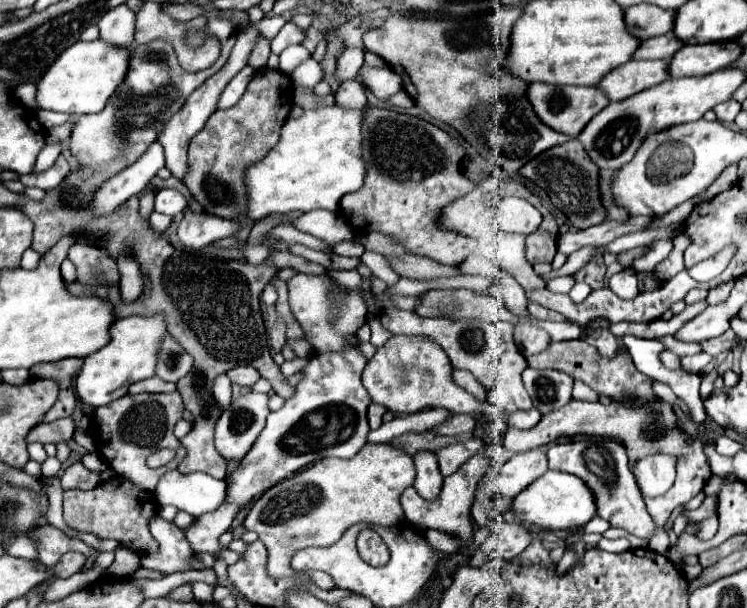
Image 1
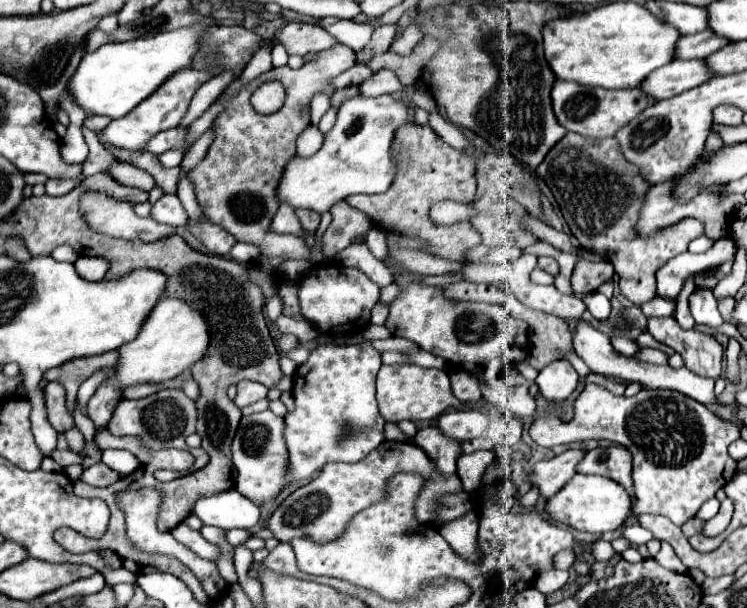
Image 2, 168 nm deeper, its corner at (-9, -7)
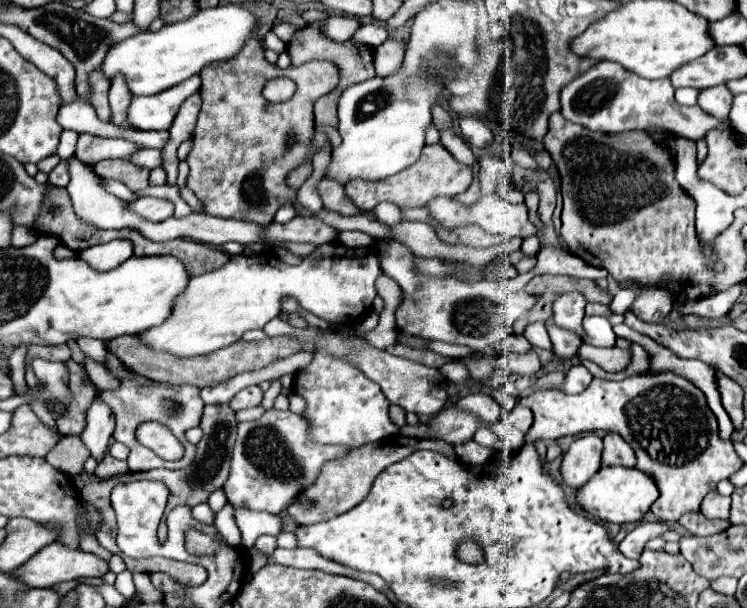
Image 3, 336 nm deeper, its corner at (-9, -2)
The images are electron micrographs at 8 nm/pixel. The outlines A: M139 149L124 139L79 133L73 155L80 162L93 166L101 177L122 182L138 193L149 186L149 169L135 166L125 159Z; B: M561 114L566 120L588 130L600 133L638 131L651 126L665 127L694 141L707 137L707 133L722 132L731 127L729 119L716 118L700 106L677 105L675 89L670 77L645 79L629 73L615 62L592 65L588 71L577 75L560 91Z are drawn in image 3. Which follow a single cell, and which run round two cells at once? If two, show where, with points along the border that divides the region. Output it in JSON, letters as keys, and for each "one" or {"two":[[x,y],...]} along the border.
{"A":{"two":[[124,159],[104,158],[94,167]]},"B":"one"}

